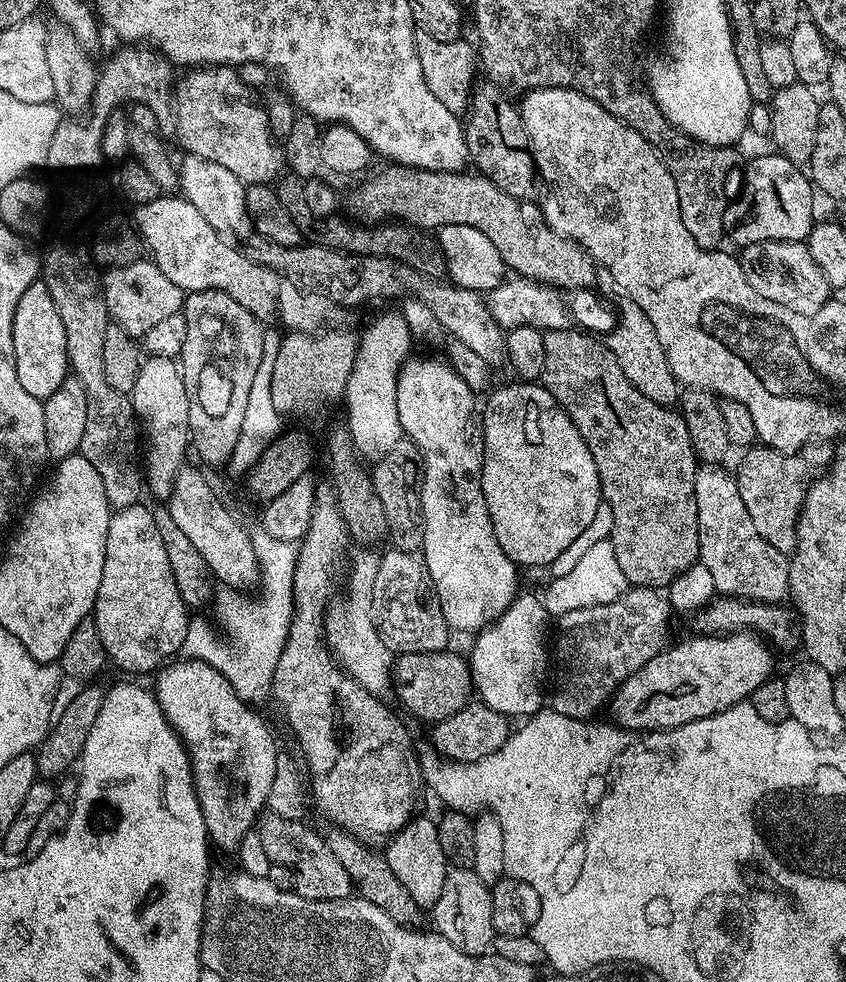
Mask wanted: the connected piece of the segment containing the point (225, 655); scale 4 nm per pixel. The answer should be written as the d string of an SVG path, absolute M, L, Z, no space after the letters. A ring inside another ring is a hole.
M265 571L262 576L263 588L260 600L253 605L232 590L225 591L224 600L215 601L214 608L220 611L228 634L228 644L220 644L219 638L210 629L192 622L186 630L182 649L187 659L201 660L221 672L236 691L236 697L249 706L257 703L255 700L259 692L271 693L274 666L278 666L278 658L282 658L292 610L292 578L287 571Z

